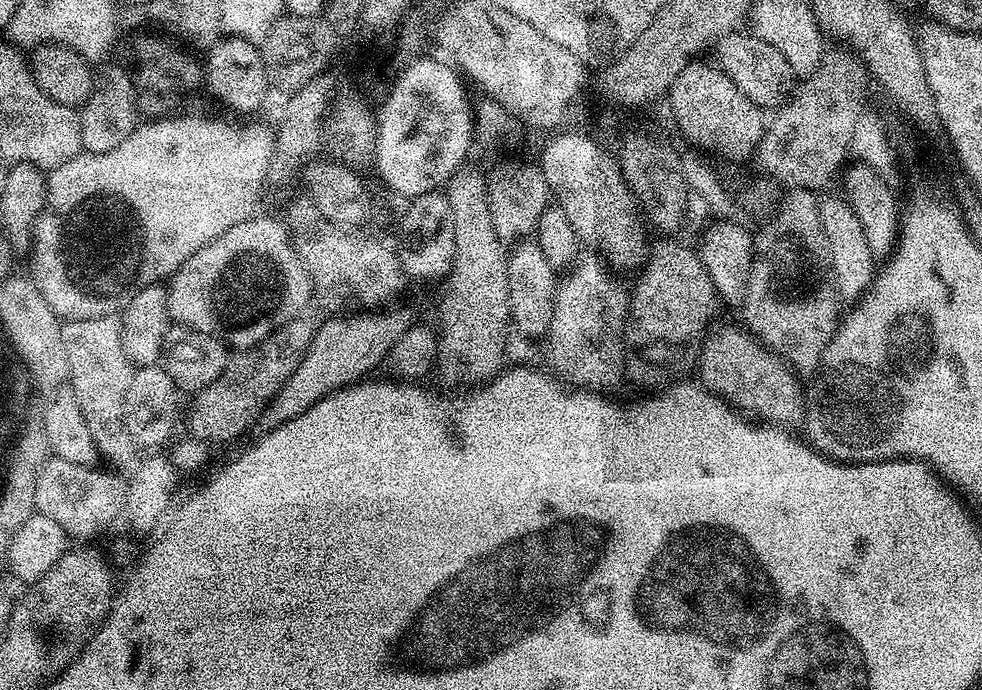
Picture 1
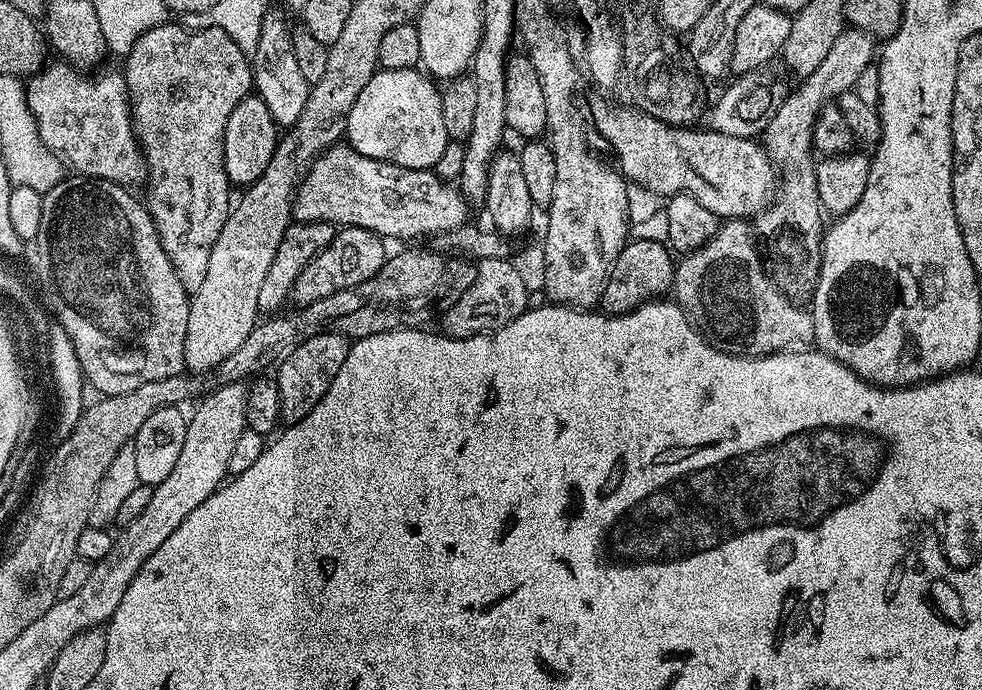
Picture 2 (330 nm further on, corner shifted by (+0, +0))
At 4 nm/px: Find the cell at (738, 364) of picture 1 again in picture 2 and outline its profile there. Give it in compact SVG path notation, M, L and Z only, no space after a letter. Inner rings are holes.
M740 218L725 219L701 248L679 257L674 268L675 303L709 344L731 356L769 356L771 352L783 352L793 346L811 345L816 339L811 311L807 307L799 308L799 303L789 300L768 279L753 229L744 224L747 223Z

